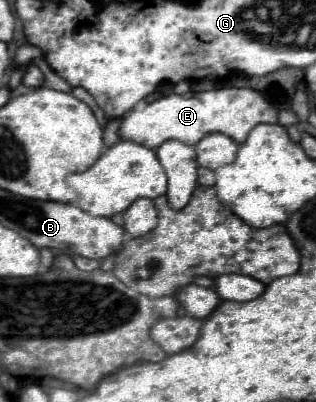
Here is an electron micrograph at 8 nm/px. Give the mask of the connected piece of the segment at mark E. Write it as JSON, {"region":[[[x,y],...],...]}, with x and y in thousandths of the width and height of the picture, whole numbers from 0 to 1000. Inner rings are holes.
{"region":[[[687,219],[661,229],[592,229],[592,234],[528,234],[453,269],[408,274],[377,308],[377,343],[421,348],[478,373],[503,368],[528,348],[566,348],[598,363],[623,358],[642,338],[668,328],[699,328],[731,338],[750,358],[775,353],[801,313],[832,303],[877,303],[877,274],[826,239],[826,229],[794,219]]]}

